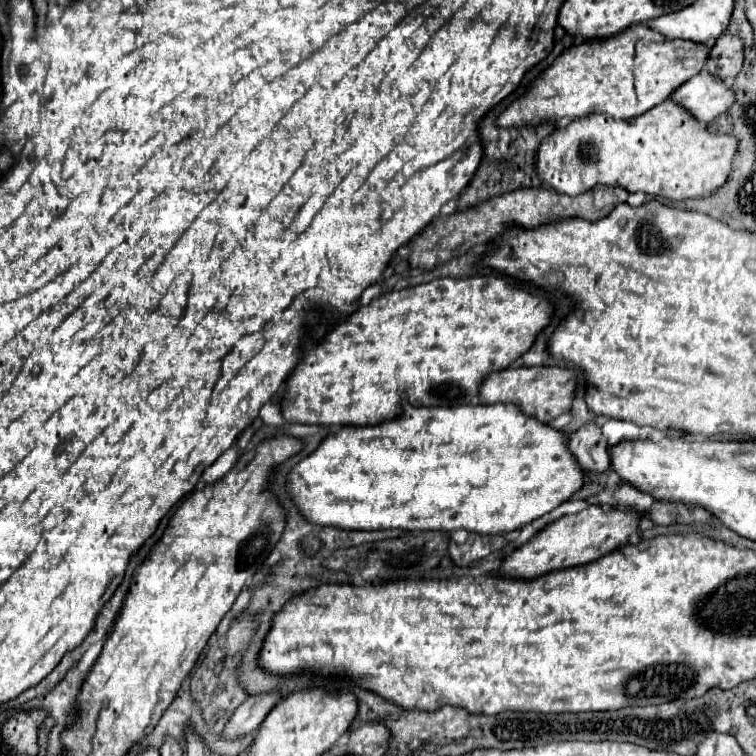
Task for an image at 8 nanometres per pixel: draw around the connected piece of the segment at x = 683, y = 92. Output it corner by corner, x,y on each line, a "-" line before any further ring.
703,70
687,80
671,100
625,122
617,122
609,114
587,114
557,128
539,146
539,178
553,190
569,196
589,192
597,184
661,196
671,202
717,192
727,182
739,146
733,134
711,132
705,124
729,110
735,102
735,92
727,82

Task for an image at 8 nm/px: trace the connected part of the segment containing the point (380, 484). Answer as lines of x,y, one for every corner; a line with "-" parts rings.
403,404
403,416
381,422
377,426
345,426
339,432
327,436
321,446
307,458
303,458
289,474
289,486
287,490
293,496
293,502
297,504
299,512
319,526
335,526
345,530
387,530
387,528
399,528
399,530
469,530
477,534
505,534
513,530
521,530
525,524
531,524
533,520
541,518
543,514
551,512
559,504
567,502
575,492
579,492
585,484
585,470
577,464
575,456
569,452
563,432
555,430
553,426
541,426
541,422
529,422
529,418
521,418
513,406
453,406
453,408
413,408
409,404

